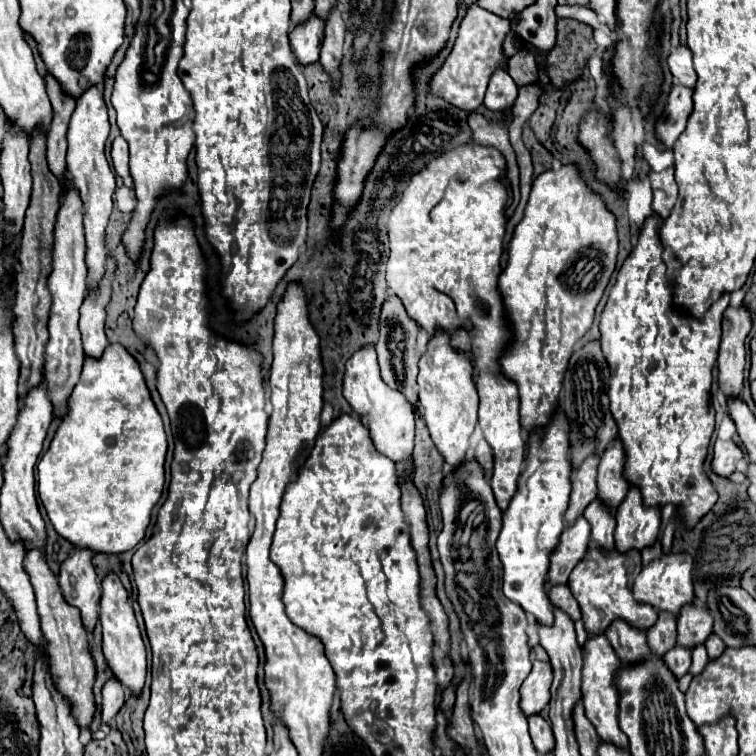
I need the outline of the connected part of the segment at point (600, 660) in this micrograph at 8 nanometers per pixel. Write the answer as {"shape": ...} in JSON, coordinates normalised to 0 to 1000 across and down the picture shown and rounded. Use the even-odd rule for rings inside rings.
{"shape":[[[799,839],[778,841],[772,852],[772,881],[770,881],[770,926],[775,937],[775,947],[788,960],[788,968],[796,979],[810,979],[812,984],[820,984],[823,989],[831,989],[831,976],[820,968],[817,960],[817,913],[810,902],[812,889],[820,884],[820,873],[807,857],[807,849],[799,844]]]}

